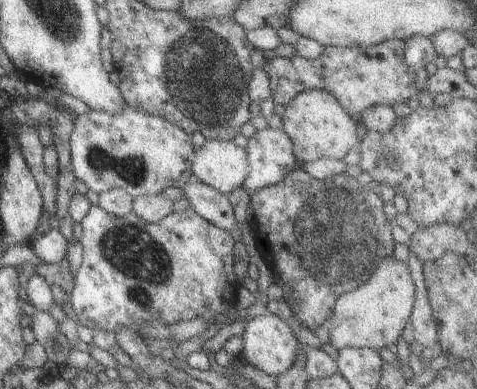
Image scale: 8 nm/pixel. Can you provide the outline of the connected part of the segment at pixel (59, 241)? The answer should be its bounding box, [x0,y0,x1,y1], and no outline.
[28,225,68,266]

